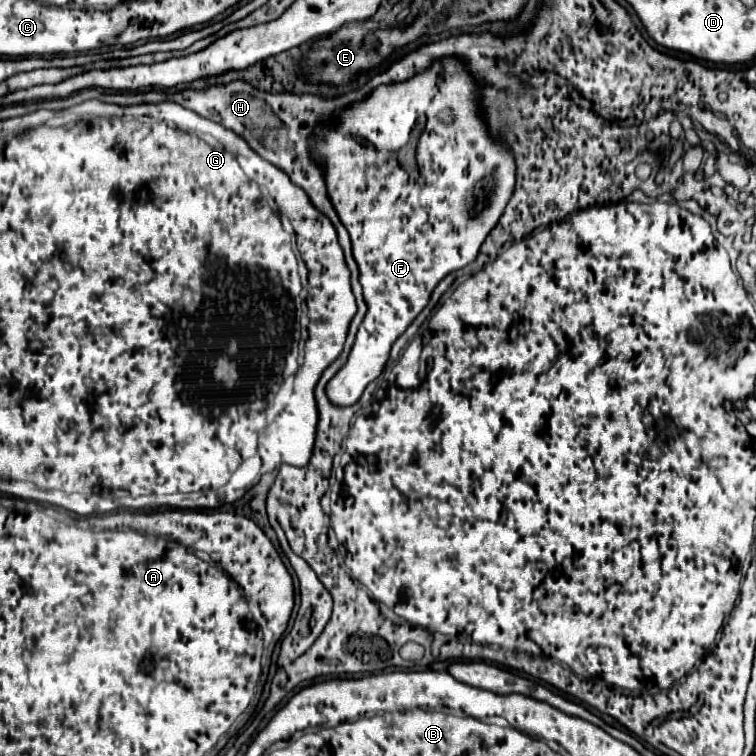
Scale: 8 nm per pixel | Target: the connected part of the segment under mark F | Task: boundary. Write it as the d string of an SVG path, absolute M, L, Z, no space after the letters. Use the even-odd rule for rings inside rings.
M445 58L445 60L435 62L431 68L419 72L417 76L413 76L411 80L407 80L407 82L403 82L403 84L379 86L379 88L377 88L369 98L365 98L363 102L357 102L357 104L349 106L349 108L341 114L341 118L339 118L337 124L333 124L333 126L319 126L317 132L309 138L311 150L317 150L317 152L313 152L313 156L317 156L317 160L323 160L323 162L325 162L327 192L329 192L329 198L331 198L331 202L333 202L333 206L335 206L335 210L337 210L341 222L343 222L343 226L347 228L347 232L349 232L349 236L351 236L353 256L355 256L355 262L357 262L357 266L359 266L359 282L361 282L361 286L363 286L363 296L365 296L365 302L367 302L367 314L365 314L365 318L363 318L363 322L361 322L361 326L359 326L359 330L357 330L357 338L355 338L355 344L353 344L353 348L351 348L351 352L349 352L349 358L347 358L345 366L343 366L343 368L333 376L333 380L327 384L327 396L329 396L329 400L331 400L333 404L337 404L337 406L351 406L351 404L355 404L355 402L361 398L361 394L363 394L363 390L367 388L367 384L373 382L373 380L383 372L383 366L385 366L385 362L387 362L387 358L389 358L389 350L391 350L393 342L407 330L407 326L415 320L415 316L427 306L429 296L431 296L433 288L437 286L437 282L439 282L441 278L445 278L447 274L451 274L451 272L455 272L455 270L467 266L469 262L473 262L473 260L477 258L483 240L485 240L487 234L493 230L493 226L499 222L499 218L501 218L501 214L503 214L507 202L509 202L509 198L511 198L511 194L513 194L513 186L515 186L515 164L513 164L513 156L511 156L507 144L503 144L501 140L493 140L493 138L489 136L487 126L485 126L485 122L483 122L479 110L475 110L475 106L477 106L477 104L475 104L475 86L473 86L471 74L469 74L469 72L465 70L465 66L463 66L461 62L457 62L455 58ZM445 108L451 112L451 122L443 122L443 120L441 120L441 114L445 112ZM467 136L471 138L471 140L469 140L469 150L467 150L467 144L465 144L465 140L463 140L463 138L467 138ZM407 146L413 146L413 150L415 150L415 154L413 154L413 156L415 156L415 166L411 166L411 168L409 168L409 166L403 166L403 164L399 162L399 158L393 156L395 152L399 152L399 150L403 150L403 148L407 148ZM479 184L481 184L481 188L487 188L487 198L489 198L489 202L485 202L483 206L477 206L477 202L475 202L475 186L479 186Z

